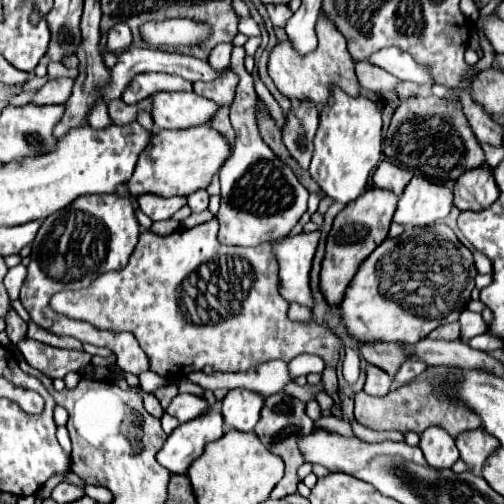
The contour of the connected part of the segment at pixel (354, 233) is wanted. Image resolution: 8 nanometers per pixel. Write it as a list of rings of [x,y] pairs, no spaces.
[[[366,190],[354,204],[346,206],[334,220],[332,230],[328,232],[326,238],[326,248],[324,248],[324,260],[322,260],[322,270],[320,270],[320,292],[324,294],[326,302],[330,306],[338,306],[344,298],[344,290],[358,272],[358,266],[370,256],[370,252],[382,244],[388,236],[388,228],[396,210],[398,198],[388,192],[388,190]]]

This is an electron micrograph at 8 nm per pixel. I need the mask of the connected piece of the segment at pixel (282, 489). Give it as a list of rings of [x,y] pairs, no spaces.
[[[278,392],[278,394],[272,394],[270,398],[264,400],[264,406],[262,406],[262,412],[260,412],[260,420],[258,420],[256,428],[254,428],[254,432],[258,434],[260,442],[272,454],[278,454],[284,460],[284,464],[286,464],[284,478],[272,490],[270,498],[284,498],[284,496],[296,492],[296,486],[298,486],[296,470],[298,470],[298,466],[302,466],[306,462],[306,460],[302,460],[302,452],[298,448],[298,440],[300,440],[300,436],[308,436],[312,430],[314,430],[314,422],[306,416],[304,402],[300,402],[298,398],[292,398],[292,396],[284,394],[284,392]]]

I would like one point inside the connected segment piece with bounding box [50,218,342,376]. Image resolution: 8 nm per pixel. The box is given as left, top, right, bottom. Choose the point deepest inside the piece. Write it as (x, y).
(190, 301)

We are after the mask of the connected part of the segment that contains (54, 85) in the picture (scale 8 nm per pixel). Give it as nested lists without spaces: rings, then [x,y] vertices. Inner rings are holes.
[[[56,78],[46,82],[34,96],[36,104],[64,104],[72,94],[74,78]]]

